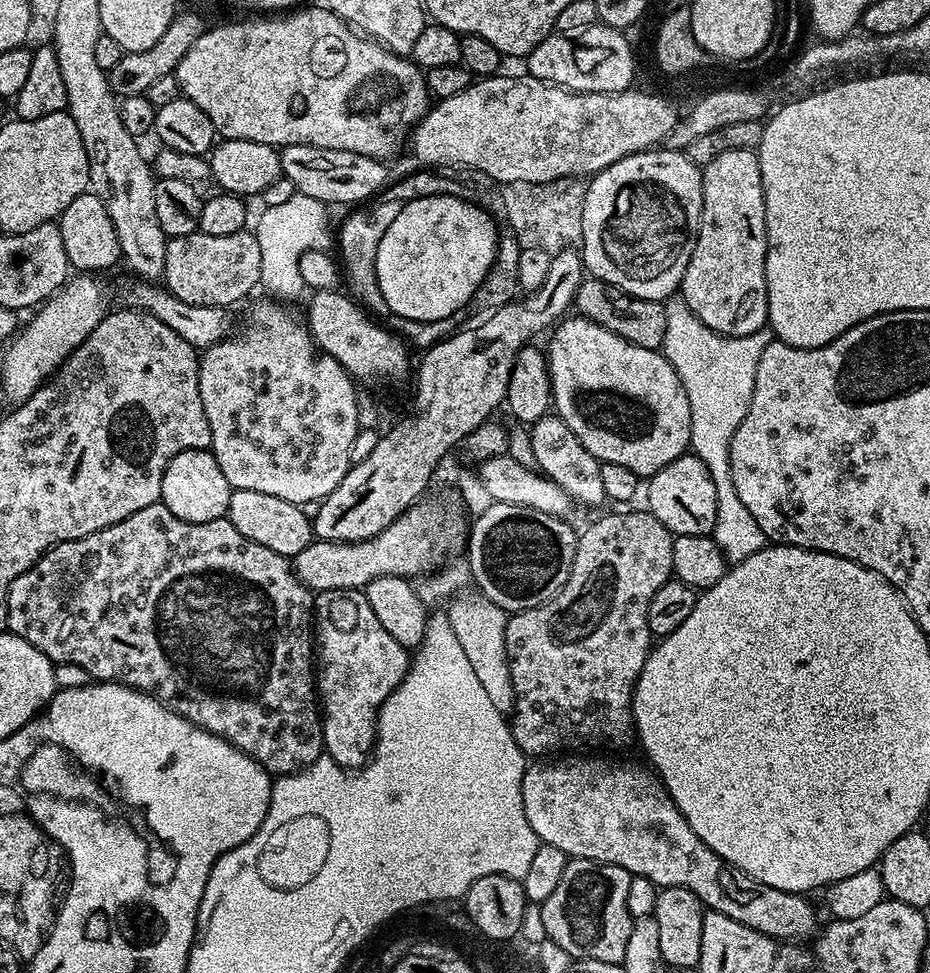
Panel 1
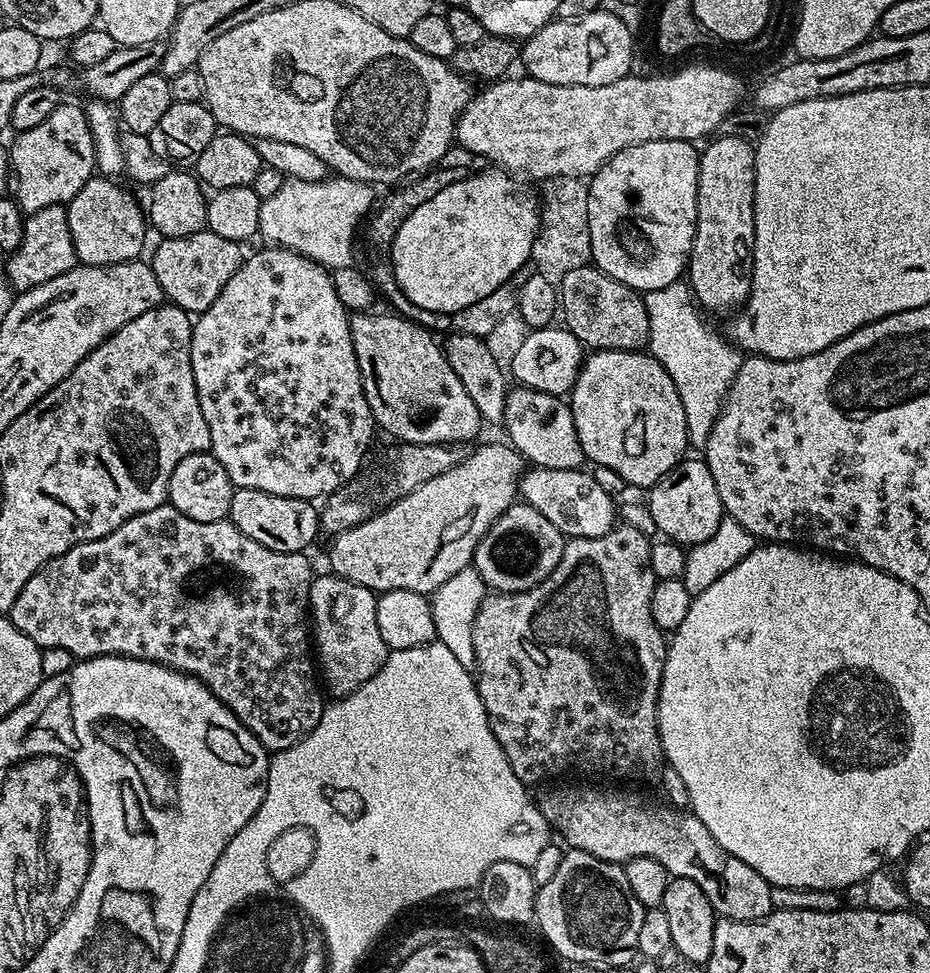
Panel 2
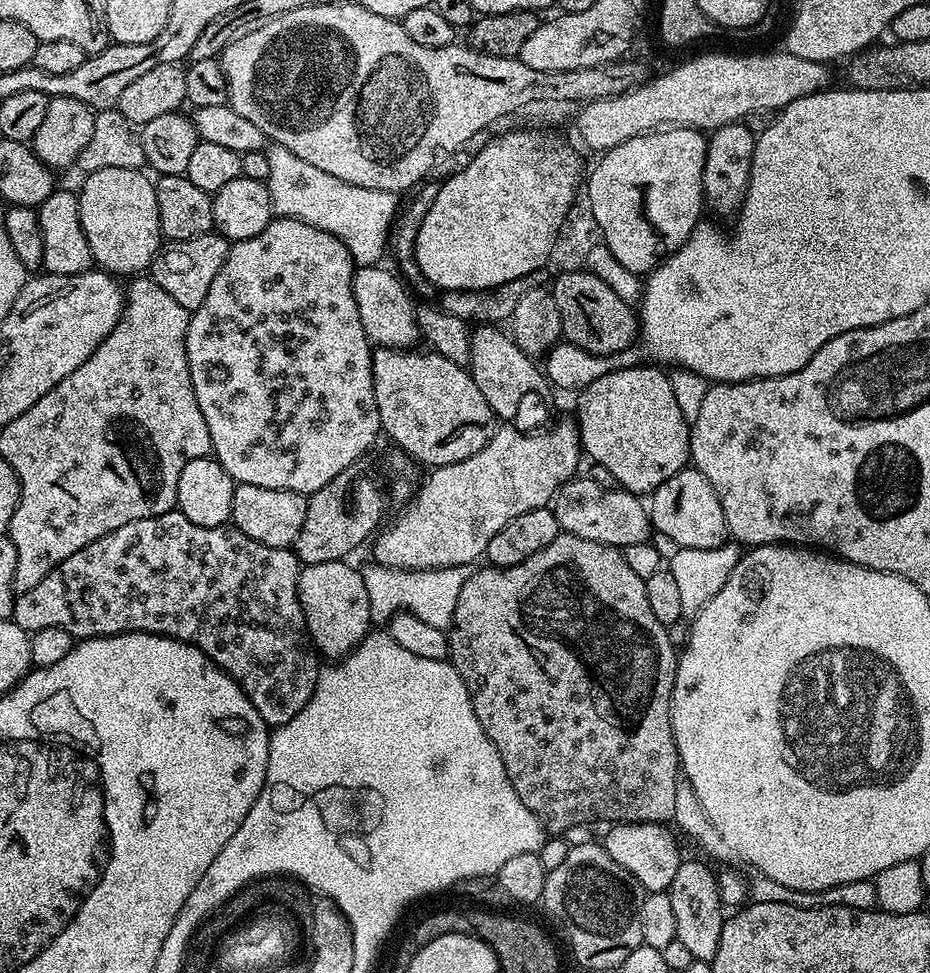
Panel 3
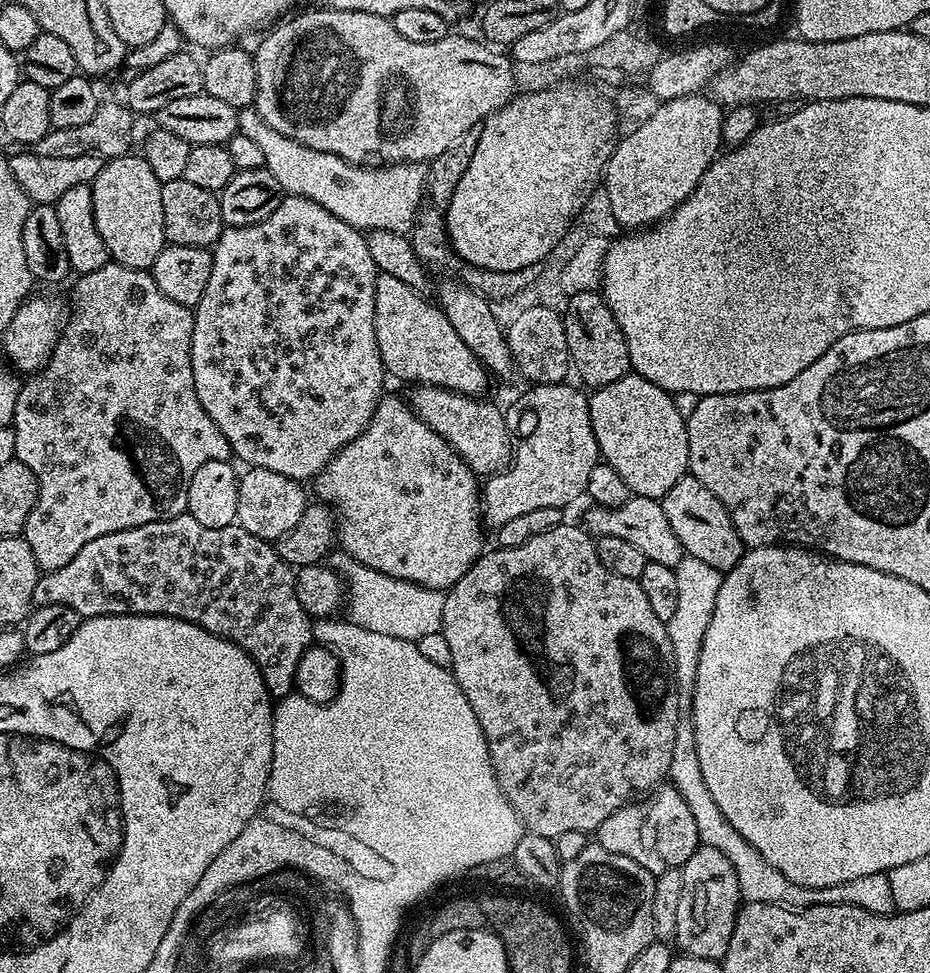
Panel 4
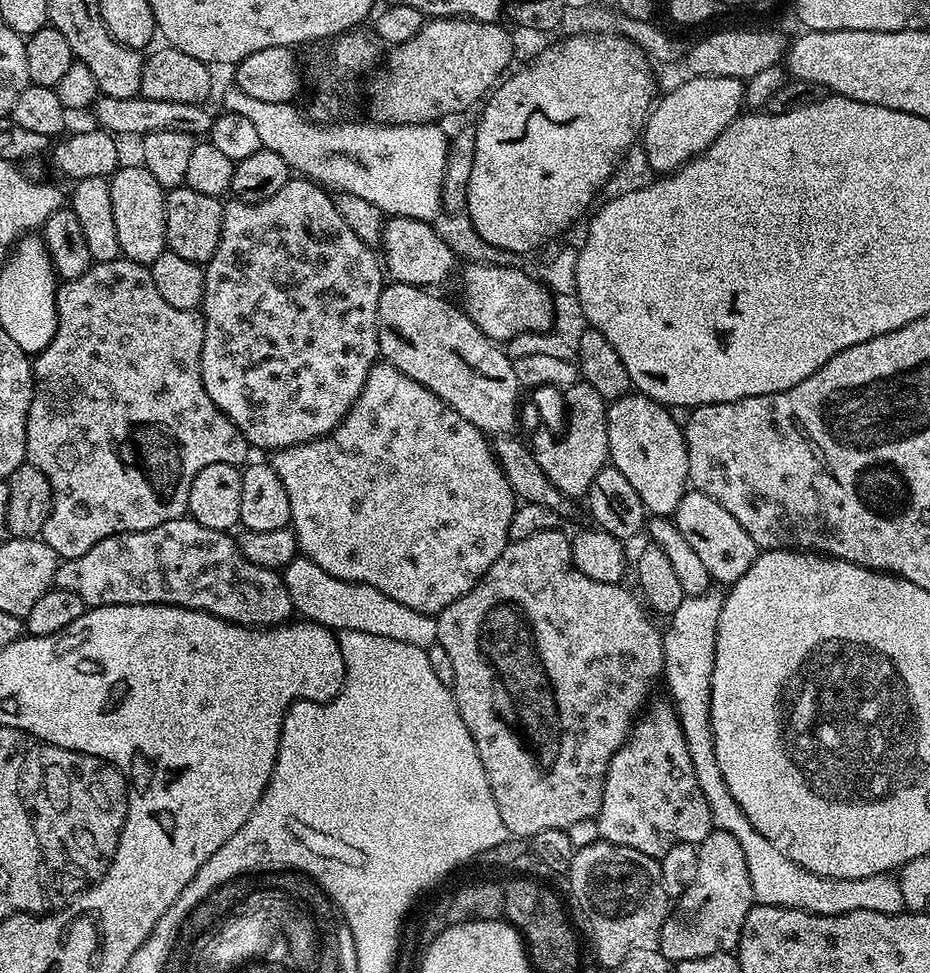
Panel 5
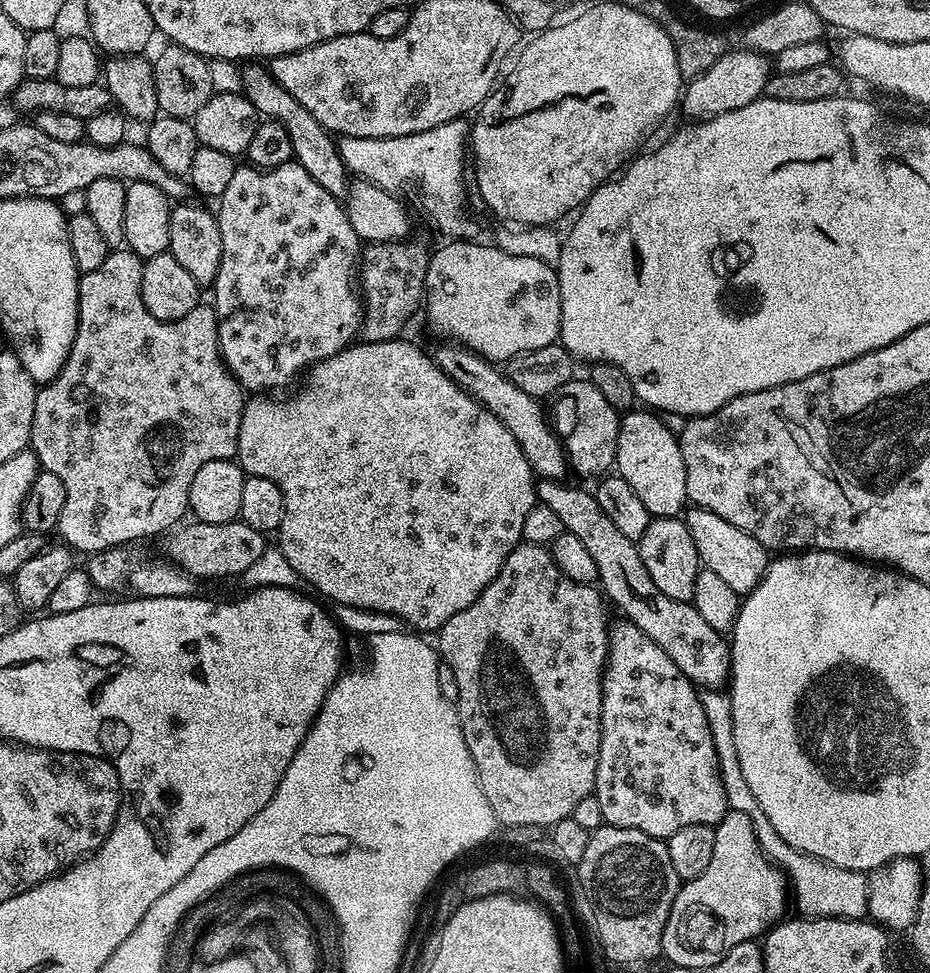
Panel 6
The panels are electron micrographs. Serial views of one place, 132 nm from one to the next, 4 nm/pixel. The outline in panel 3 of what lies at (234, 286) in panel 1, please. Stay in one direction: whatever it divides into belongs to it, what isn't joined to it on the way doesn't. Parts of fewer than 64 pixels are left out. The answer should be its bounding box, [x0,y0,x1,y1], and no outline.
[150,230,230,310]

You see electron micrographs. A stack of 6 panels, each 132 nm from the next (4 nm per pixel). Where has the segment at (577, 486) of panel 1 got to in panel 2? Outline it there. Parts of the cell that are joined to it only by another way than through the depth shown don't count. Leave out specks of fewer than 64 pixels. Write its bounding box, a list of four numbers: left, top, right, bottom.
[502,387,586,470]

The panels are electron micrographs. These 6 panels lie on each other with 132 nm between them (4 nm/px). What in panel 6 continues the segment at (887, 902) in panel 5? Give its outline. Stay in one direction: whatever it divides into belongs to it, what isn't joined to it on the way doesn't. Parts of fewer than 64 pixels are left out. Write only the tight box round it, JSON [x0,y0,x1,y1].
[700,690,868,920]

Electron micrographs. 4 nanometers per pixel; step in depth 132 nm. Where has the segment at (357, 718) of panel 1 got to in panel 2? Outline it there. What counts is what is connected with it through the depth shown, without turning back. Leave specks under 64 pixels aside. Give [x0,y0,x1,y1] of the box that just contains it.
[308,575,390,698]

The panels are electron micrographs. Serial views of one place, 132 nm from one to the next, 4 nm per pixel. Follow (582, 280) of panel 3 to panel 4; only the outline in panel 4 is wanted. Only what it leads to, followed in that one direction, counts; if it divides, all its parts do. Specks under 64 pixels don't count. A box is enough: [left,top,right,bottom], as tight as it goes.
[562,290,632,390]

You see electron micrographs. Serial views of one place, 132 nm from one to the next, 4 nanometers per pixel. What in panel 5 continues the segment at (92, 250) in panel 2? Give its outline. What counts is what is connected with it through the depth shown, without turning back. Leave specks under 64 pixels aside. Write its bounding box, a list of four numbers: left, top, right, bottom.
[108,163,166,266]

